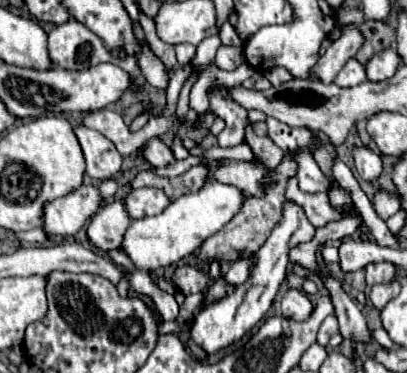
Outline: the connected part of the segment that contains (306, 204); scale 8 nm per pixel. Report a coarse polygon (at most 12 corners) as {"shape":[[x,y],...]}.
{"shape":[[288,178],[286,200],[298,204],[316,228],[342,214],[330,206],[326,192],[308,194]]}

